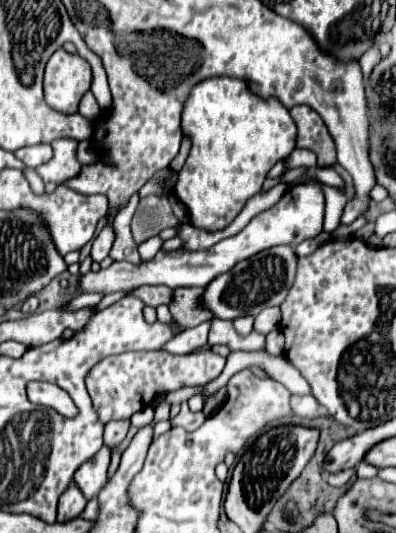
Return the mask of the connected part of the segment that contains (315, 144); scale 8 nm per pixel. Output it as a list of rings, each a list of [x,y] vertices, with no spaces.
[[[299,105],[291,110],[291,118],[299,130],[297,148],[313,150],[319,158],[319,166],[331,166],[337,160],[335,144],[319,114],[307,105]]]

